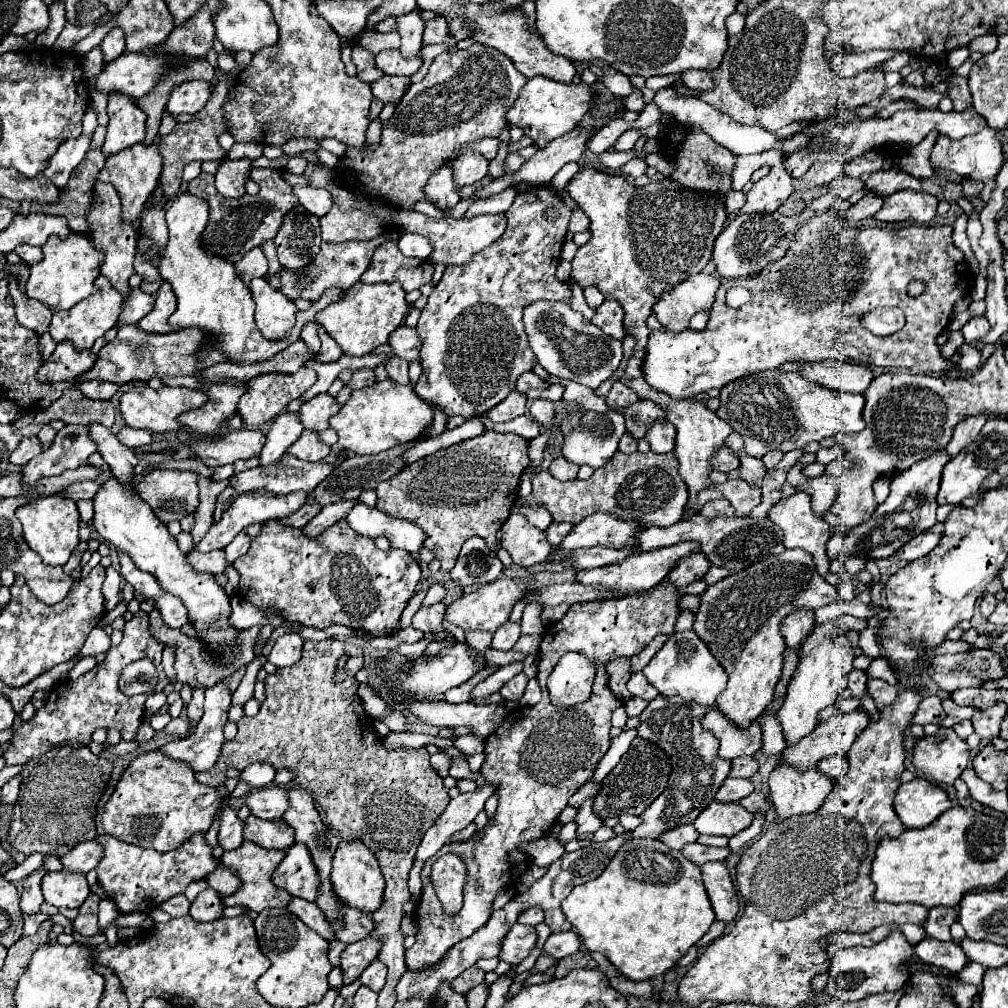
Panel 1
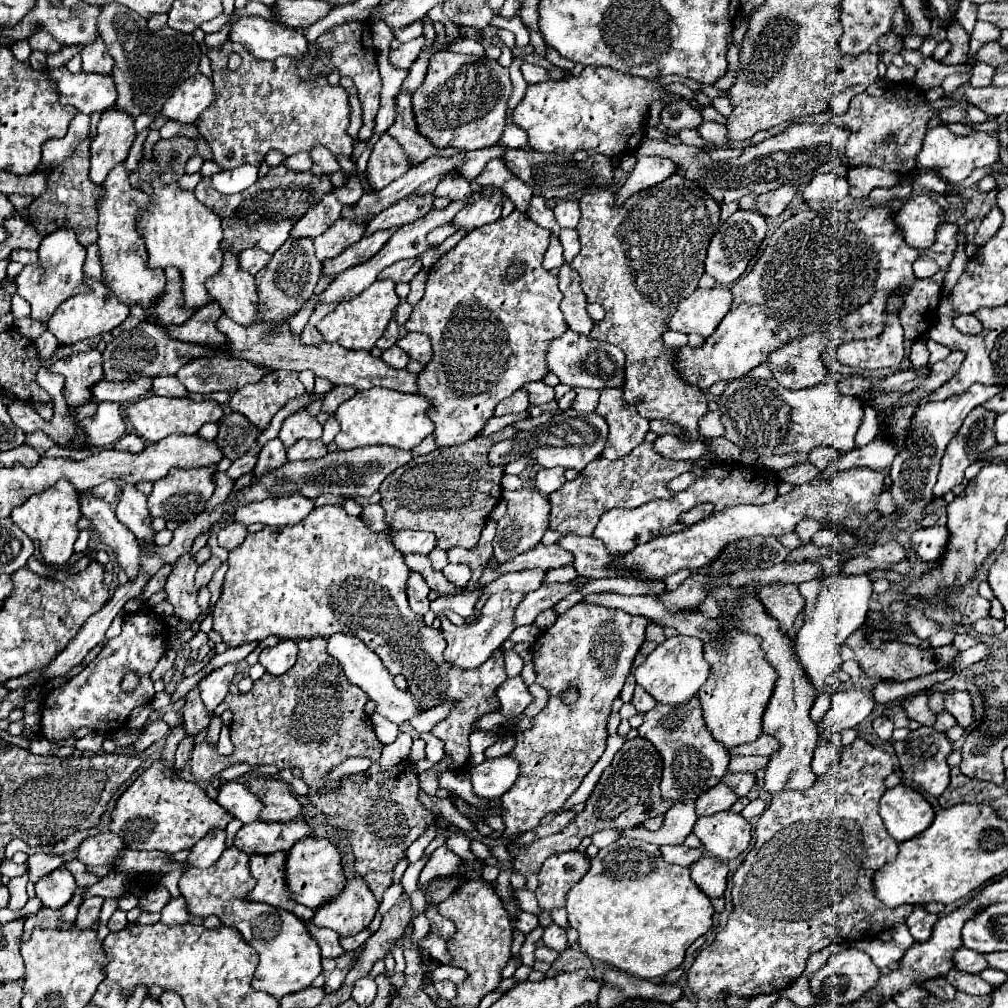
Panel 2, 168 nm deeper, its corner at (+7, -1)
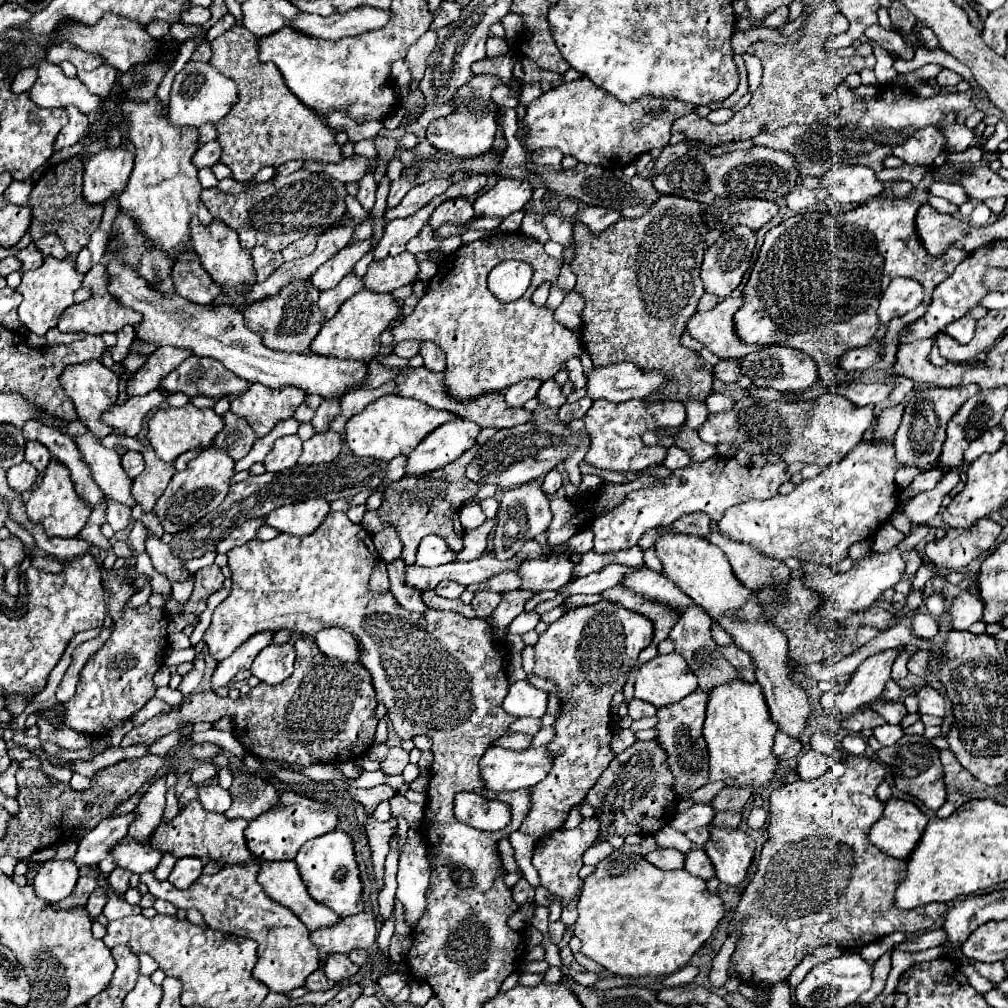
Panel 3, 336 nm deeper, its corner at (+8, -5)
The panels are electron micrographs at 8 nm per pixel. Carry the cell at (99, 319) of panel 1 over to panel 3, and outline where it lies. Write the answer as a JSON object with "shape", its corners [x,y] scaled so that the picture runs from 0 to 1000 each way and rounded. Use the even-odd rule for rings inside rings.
{"shape":[[[95,262],[87,274],[99,274],[95,276],[93,284],[91,284],[91,294],[85,298],[85,300],[79,300],[79,302],[73,302],[69,306],[65,306],[60,313],[60,319],[58,319],[58,327],[60,329],[85,329],[85,331],[103,331],[103,329],[117,329],[121,323],[125,321],[137,321],[137,317],[141,315],[137,310],[133,310],[131,306],[121,306],[117,302],[117,296],[111,294],[107,290],[107,276],[105,276],[105,266],[103,262]]]}

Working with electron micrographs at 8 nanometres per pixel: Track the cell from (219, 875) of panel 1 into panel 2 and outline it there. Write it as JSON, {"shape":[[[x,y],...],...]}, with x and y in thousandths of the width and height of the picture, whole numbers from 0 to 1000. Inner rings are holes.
{"shape":[[[233,839],[225,841],[207,861],[186,861],[178,873],[180,887],[186,893],[189,907],[217,909],[221,917],[235,921],[239,929],[257,944],[257,958],[249,978],[279,992],[281,988],[299,984],[311,976],[311,972],[318,966],[318,946],[314,935],[293,907],[265,897],[243,895],[243,887],[253,878],[254,873],[247,867],[247,847]]]}

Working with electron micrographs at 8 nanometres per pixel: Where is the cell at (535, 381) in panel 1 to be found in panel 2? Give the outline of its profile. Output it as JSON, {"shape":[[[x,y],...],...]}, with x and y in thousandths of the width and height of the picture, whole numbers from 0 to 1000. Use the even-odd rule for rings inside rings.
{"shape":[[[525,379],[525,381],[519,381],[519,387],[525,391],[525,397],[529,403],[537,403],[537,401],[543,401],[549,397],[551,389],[547,383],[543,383],[541,379]]]}

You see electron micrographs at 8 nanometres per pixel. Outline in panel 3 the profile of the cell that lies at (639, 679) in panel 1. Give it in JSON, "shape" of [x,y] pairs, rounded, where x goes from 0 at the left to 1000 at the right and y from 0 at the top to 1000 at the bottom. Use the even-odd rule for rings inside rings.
{"shape":[[[627,694],[625,698],[623,698],[623,708],[629,712],[629,714],[633,714],[633,712],[639,712],[639,710],[651,710],[651,702],[647,700],[647,698],[643,698],[643,696],[639,696],[639,694]]]}

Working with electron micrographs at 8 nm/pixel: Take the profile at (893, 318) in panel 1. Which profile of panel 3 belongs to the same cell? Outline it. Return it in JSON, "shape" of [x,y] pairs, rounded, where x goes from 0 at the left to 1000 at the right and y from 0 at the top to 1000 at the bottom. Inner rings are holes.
{"shape":[[[760,343],[754,349],[734,355],[734,367],[738,373],[746,377],[748,383],[768,385],[774,389],[796,389],[812,377],[808,357],[802,351],[790,345],[780,345],[780,343]]]}

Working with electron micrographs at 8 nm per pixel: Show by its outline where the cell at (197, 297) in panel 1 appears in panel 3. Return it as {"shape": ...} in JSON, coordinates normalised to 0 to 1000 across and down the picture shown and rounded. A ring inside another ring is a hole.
{"shape":[[[121,93],[121,143],[133,145],[133,169],[125,188],[119,192],[119,206],[125,208],[145,232],[149,240],[157,240],[169,250],[171,256],[179,254],[177,244],[183,244],[181,250],[190,248],[188,240],[188,216],[196,214],[200,222],[210,218],[210,212],[202,206],[198,198],[200,185],[196,181],[196,167],[190,163],[190,155],[196,149],[198,133],[194,127],[173,125],[167,121],[165,107],[159,97],[153,99],[127,99]]]}

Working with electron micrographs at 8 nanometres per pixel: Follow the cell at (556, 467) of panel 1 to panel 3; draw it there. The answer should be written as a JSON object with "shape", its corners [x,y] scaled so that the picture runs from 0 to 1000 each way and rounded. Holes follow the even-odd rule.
{"shape":[[[552,466],[544,468],[544,470],[542,470],[542,474],[540,474],[540,480],[538,480],[540,490],[548,494],[550,490],[554,490],[554,488],[556,488],[556,484],[558,484],[558,472],[556,472],[556,468],[552,468]]]}

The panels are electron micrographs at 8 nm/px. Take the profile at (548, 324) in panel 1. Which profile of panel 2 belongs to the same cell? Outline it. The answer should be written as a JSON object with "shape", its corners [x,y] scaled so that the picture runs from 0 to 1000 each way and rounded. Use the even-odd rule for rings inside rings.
{"shape":[[[563,327],[553,337],[545,339],[543,345],[543,365],[549,369],[555,379],[564,381],[568,385],[614,385],[618,383],[618,369],[620,369],[620,351],[616,345],[600,339],[592,339],[584,333],[576,333],[568,327]]]}

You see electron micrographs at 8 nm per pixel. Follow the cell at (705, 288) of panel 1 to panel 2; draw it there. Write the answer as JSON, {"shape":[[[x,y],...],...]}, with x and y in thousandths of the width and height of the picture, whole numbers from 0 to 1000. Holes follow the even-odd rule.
{"shape":[[[719,284],[691,286],[672,304],[672,310],[664,317],[664,325],[680,331],[691,329],[701,335],[723,310],[725,298],[725,290]]]}

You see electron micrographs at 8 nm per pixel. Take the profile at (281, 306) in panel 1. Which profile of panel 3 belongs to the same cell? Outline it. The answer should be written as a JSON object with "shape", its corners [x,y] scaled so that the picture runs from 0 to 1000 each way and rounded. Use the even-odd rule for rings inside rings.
{"shape":[[[188,218],[188,236],[190,236],[190,244],[196,250],[202,268],[212,276],[212,280],[216,280],[220,284],[220,290],[224,290],[228,284],[240,282],[240,280],[254,280],[254,270],[250,264],[250,254],[248,248],[242,248],[238,244],[238,236],[236,230],[226,226],[220,218],[210,218],[210,222],[200,224],[198,218]]]}

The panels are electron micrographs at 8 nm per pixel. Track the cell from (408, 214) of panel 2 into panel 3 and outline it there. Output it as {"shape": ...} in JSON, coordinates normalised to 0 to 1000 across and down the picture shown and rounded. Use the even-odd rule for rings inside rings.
{"shape":[[[367,238],[347,242],[345,246],[341,246],[341,250],[335,250],[333,254],[329,254],[329,258],[325,258],[325,262],[319,262],[308,274],[308,282],[312,286],[315,286],[317,290],[331,286],[365,248],[367,248]]]}

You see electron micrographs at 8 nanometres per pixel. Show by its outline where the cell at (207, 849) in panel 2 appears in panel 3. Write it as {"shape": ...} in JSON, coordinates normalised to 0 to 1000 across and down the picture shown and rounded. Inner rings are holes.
{"shape":[[[179,851],[175,855],[175,859],[173,859],[173,863],[169,865],[167,873],[175,881],[183,883],[183,881],[190,879],[196,873],[198,867],[200,867],[200,855],[198,855],[198,851]]]}

